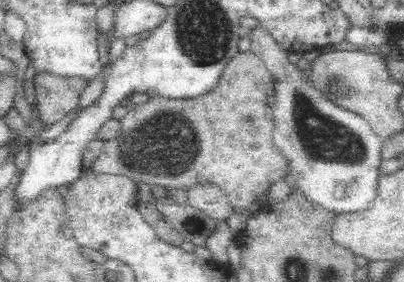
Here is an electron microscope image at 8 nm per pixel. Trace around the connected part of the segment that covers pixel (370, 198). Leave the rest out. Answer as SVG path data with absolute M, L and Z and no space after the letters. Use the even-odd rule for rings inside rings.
M257 26L248 30L243 29L241 33L244 31L249 35L250 51L265 61L276 80L276 87L272 90L276 95L276 101L272 104L275 121L272 135L274 145L288 162L286 174L291 187L303 194L310 202L341 214L358 213L370 208L379 194L384 139L373 131L371 123L365 117L333 104L312 83L309 83L296 65L288 61L286 52L276 46L276 42L264 28Z

